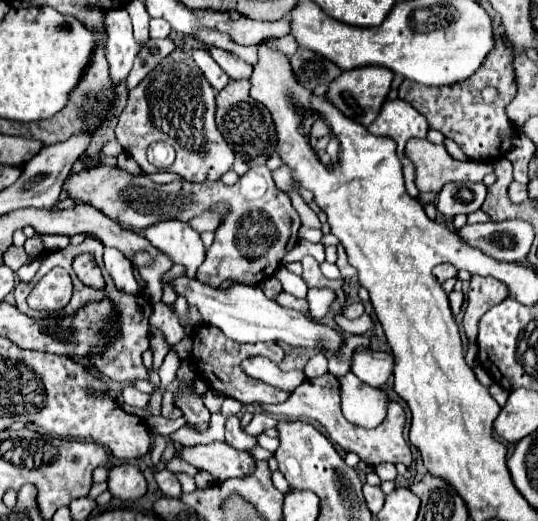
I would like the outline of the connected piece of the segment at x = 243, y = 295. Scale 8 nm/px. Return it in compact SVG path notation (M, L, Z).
M187 275L175 279L173 287L177 295L185 295L187 303L199 309L205 323L219 327L229 339L237 343L257 343L257 341L283 343L285 341L287 345L293 345L293 347L303 347L303 349L323 351L323 353L341 349L343 337L339 331L305 317L301 311L293 311L293 309L285 309L277 305L275 301L267 299L259 287L235 285L227 289L215 289L197 279L189 279Z

